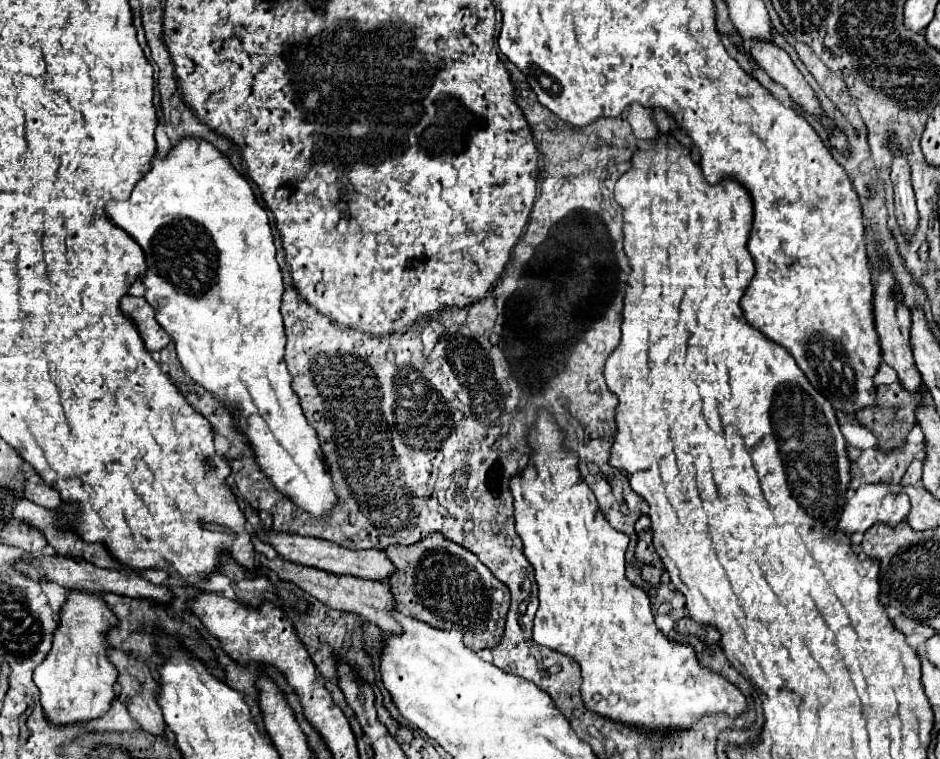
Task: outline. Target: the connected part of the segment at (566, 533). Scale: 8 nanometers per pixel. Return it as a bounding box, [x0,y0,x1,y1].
[510,409,746,731]

